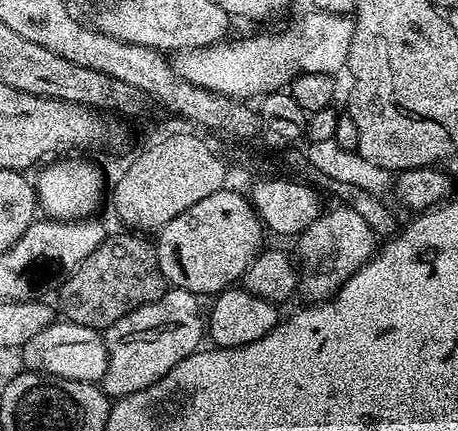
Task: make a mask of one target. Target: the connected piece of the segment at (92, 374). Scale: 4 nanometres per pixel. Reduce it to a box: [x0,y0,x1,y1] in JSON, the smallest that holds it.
[21,320,107,383]

